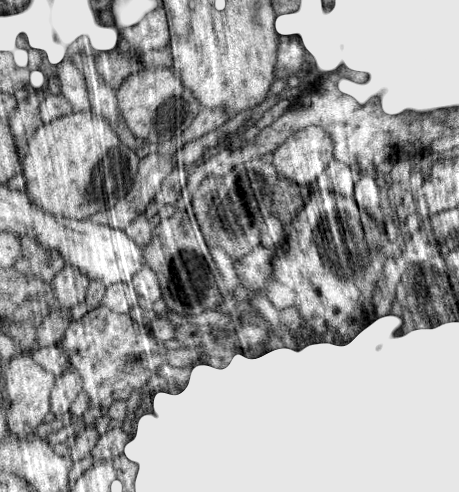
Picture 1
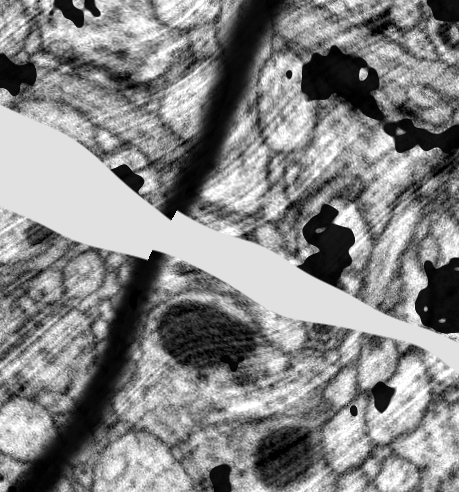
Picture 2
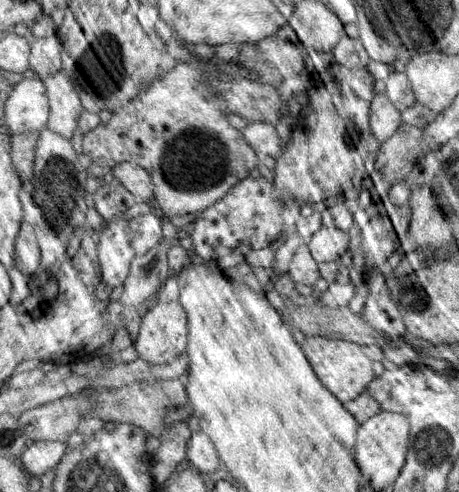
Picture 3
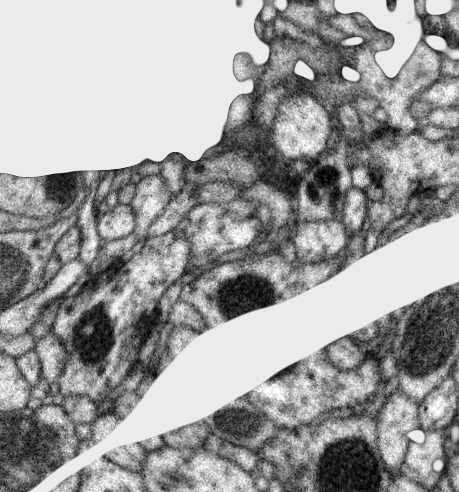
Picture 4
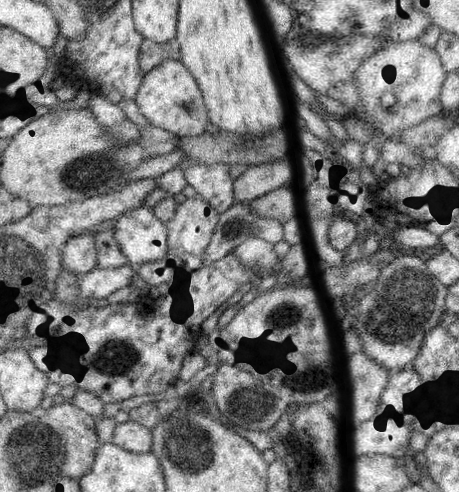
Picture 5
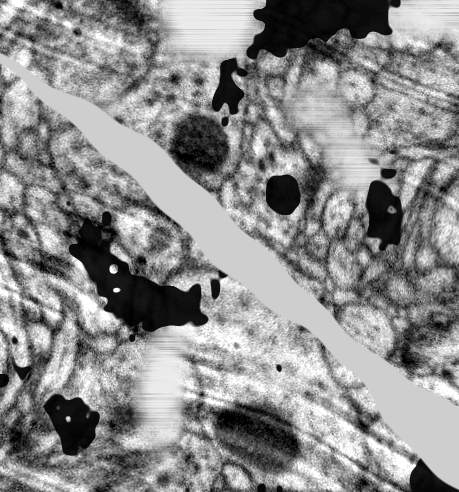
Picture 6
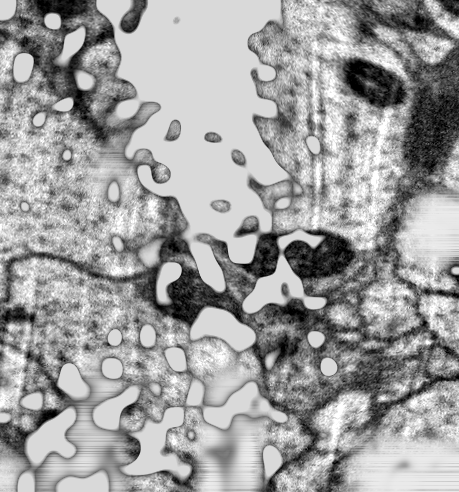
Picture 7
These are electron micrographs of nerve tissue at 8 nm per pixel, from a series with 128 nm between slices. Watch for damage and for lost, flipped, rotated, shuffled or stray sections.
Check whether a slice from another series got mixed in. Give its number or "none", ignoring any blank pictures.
7

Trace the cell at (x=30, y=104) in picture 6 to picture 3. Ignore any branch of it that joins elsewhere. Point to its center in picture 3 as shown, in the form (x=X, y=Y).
(x=65, y=107)

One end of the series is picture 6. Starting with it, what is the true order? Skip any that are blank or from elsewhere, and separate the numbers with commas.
6, 2, 3, 4, 5, 1

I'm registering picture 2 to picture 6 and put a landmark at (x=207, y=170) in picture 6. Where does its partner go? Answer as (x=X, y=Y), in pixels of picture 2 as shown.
(x=203, y=315)

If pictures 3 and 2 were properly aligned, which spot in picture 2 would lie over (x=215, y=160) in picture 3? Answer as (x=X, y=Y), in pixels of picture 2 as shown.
(x=181, y=324)

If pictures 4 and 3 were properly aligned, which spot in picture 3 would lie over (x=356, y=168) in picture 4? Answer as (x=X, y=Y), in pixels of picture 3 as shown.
(x=110, y=308)

